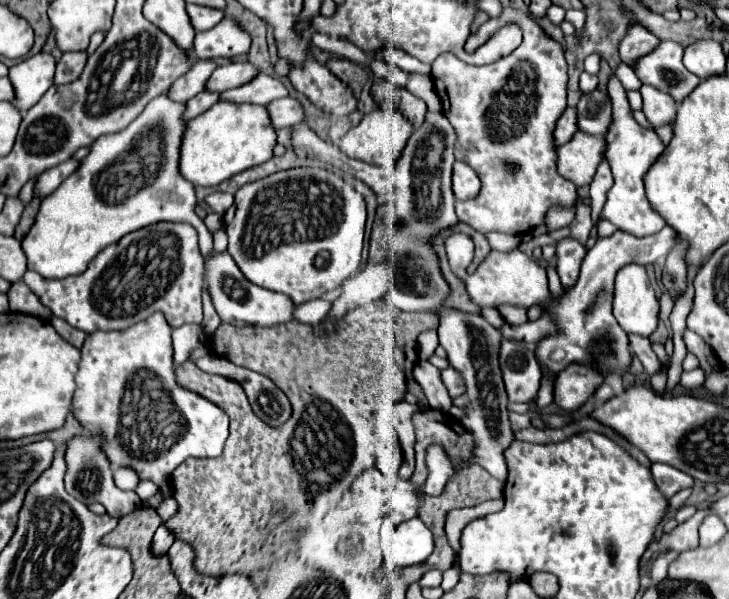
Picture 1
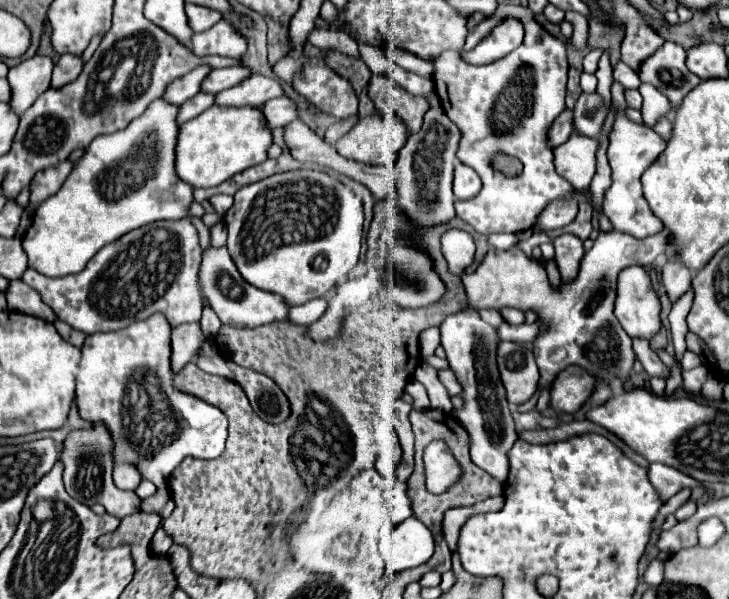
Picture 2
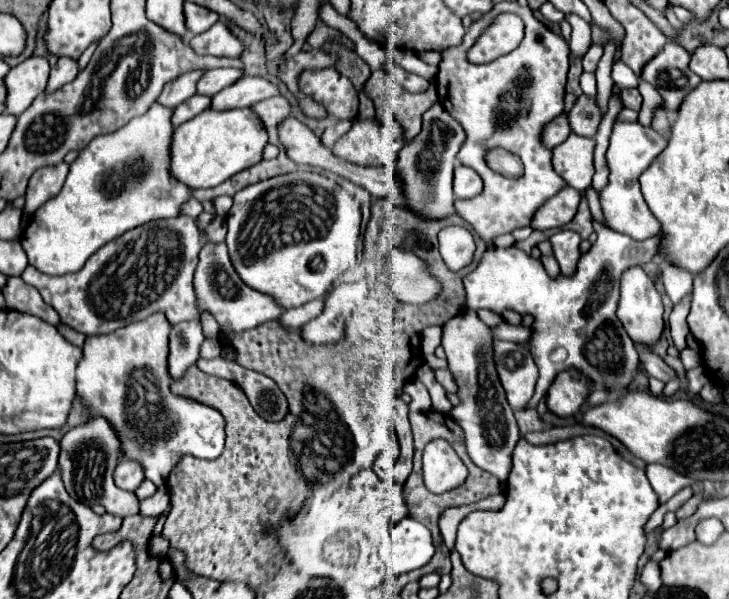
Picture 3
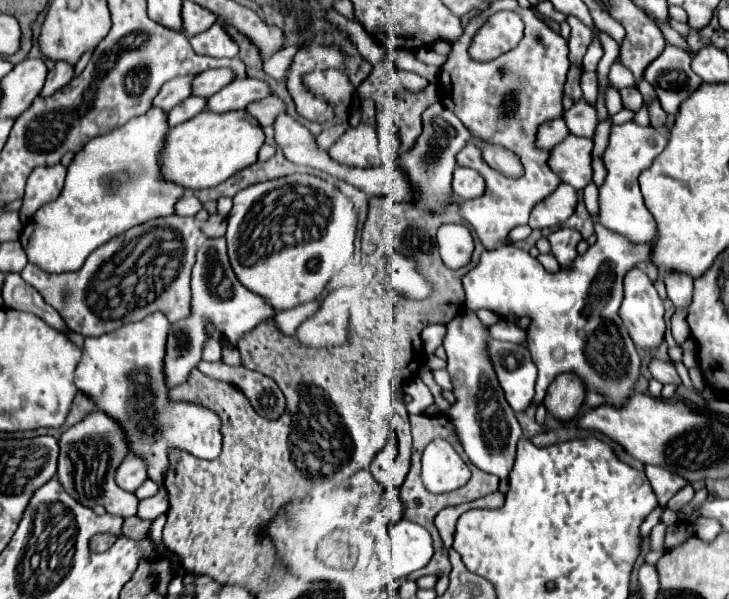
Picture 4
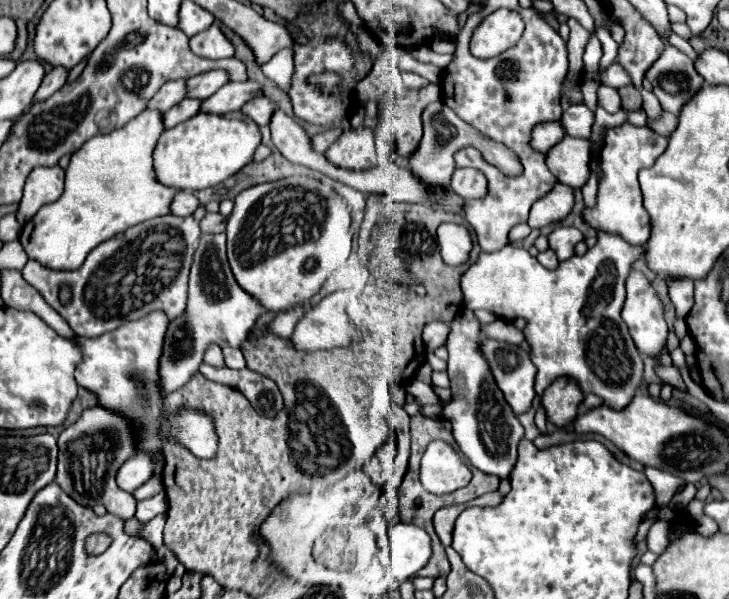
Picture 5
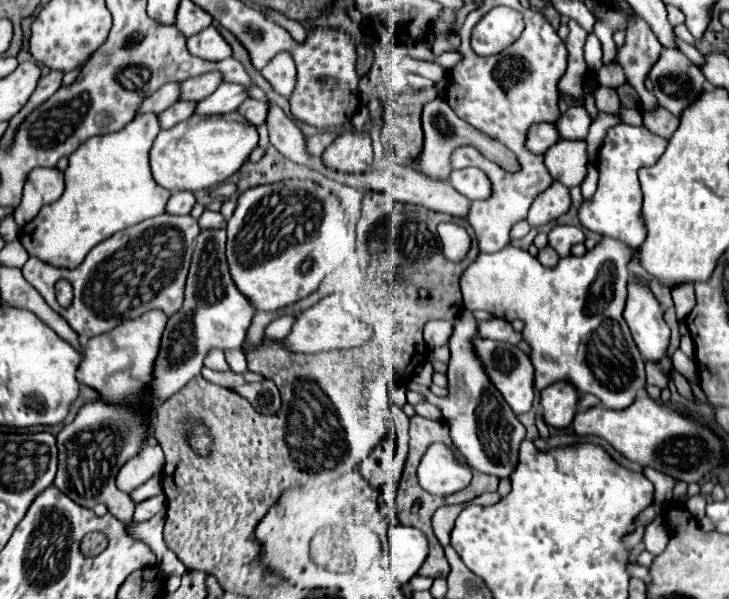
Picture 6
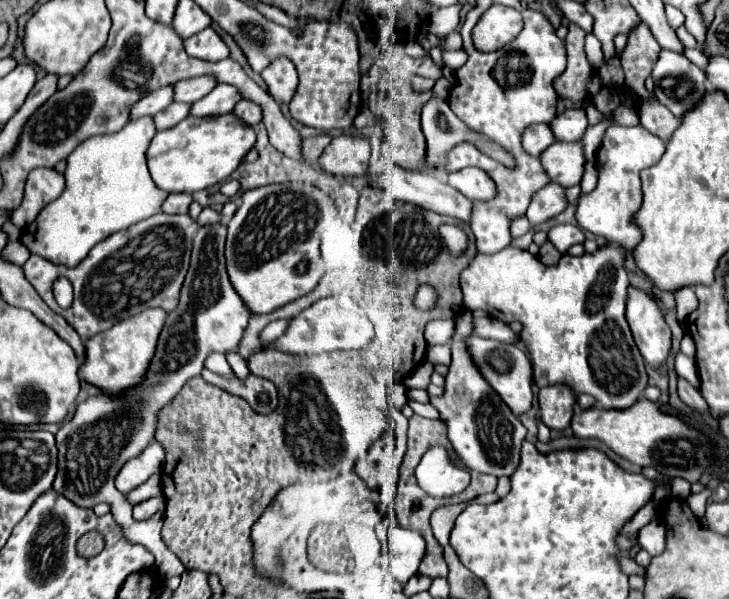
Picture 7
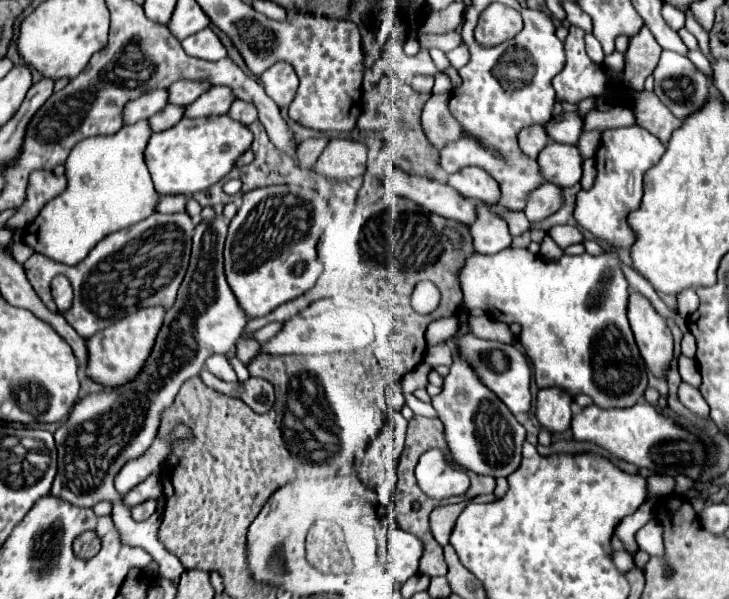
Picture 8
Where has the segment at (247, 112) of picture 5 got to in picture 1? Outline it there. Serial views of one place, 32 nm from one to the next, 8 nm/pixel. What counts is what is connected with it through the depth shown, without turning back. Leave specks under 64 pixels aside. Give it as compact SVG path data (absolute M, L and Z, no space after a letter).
M280 98L280 100L272 100L268 106L268 116L274 124L274 130L286 130L290 128L294 122L302 120L302 118L296 118L296 116L302 116L302 106L298 100L294 98Z

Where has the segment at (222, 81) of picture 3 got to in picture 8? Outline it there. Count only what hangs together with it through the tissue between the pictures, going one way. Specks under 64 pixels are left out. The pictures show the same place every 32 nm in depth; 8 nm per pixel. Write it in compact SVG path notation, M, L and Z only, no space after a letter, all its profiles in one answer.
M180 80L168 86L168 102L176 106L192 104L202 92L206 92L210 86L204 82L192 82L192 80Z

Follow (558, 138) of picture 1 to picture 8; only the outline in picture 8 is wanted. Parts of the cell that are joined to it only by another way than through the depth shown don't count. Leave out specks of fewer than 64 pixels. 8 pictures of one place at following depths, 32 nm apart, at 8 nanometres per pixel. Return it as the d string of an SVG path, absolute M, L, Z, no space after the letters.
M528 126L518 134L518 146L528 158L536 158L538 152L546 146L548 136L544 132L544 126Z

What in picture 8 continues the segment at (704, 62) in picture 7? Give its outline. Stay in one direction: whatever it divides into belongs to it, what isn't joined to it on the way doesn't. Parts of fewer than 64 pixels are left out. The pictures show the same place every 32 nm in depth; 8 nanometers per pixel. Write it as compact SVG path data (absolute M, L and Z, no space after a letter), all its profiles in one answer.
M690 50L688 58L699 68L708 78L712 78L711 65L708 59L700 52L700 50Z

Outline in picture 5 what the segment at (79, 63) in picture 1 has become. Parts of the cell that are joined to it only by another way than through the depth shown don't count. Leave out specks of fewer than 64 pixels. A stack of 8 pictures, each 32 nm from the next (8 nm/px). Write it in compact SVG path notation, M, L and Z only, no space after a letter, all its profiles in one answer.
M54 68L54 70L50 70L50 72L44 76L44 80L42 80L42 84L40 84L38 92L34 94L32 104L36 104L36 102L42 102L42 100L50 98L50 96L60 88L60 86L64 86L66 76L68 76L68 70L66 70L66 68Z

